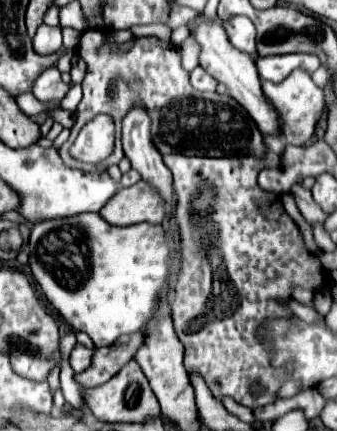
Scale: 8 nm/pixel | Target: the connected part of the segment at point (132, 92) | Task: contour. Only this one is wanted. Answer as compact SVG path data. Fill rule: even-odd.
M93 29L93 31L85 31L81 35L79 41L79 55L85 59L87 63L87 75L83 79L83 99L75 111L75 125L71 129L71 137L67 139L67 143L59 149L59 155L67 166L76 167L84 172L105 171L107 165L111 163L119 163L123 159L123 151L121 151L121 119L127 111L127 107L131 103L141 101L151 117L151 133L153 133L153 141L155 147L165 155L165 153L183 153L183 155L205 155L205 157L245 157L245 155L253 155L257 159L265 157L265 143L261 141L263 135L259 133L257 125L253 123L253 119L247 115L247 111L229 95L217 95L217 93L201 93L195 91L189 83L189 73L181 67L179 61L179 53L171 43L165 43L157 37L141 37L135 47L129 53L123 55L115 55L117 45L103 45L103 31ZM95 115L109 115L115 121L115 149L113 153L101 161L101 163L83 164L74 159L70 153L70 147L75 141L75 137L79 135L79 131L95 117Z

